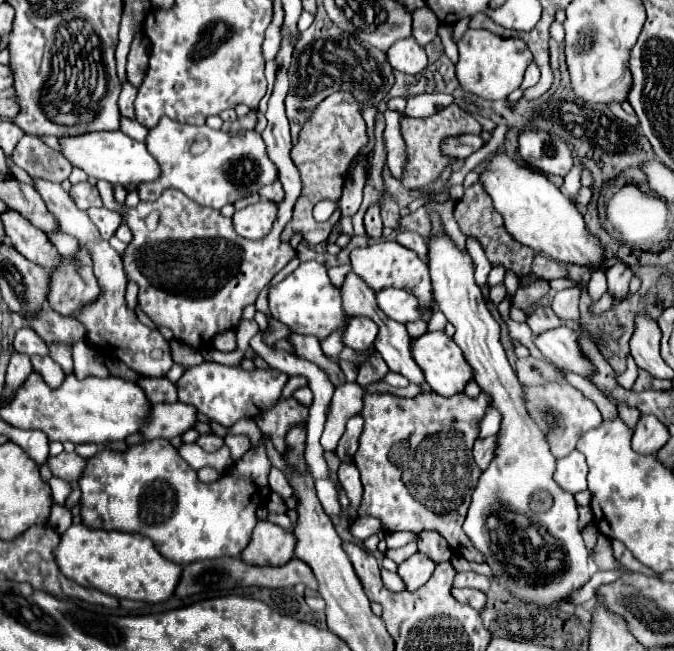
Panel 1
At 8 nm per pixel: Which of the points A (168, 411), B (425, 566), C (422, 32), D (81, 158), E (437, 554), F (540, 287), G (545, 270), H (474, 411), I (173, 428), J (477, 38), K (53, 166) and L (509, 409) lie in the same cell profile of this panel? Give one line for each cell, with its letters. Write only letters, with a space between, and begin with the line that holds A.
A I
B
C
D
E
F
G
H
J
K
L

